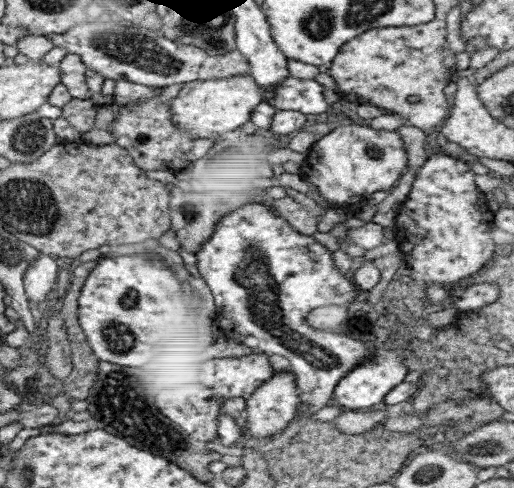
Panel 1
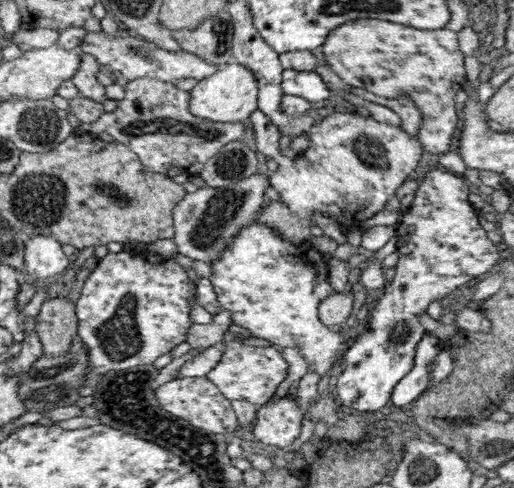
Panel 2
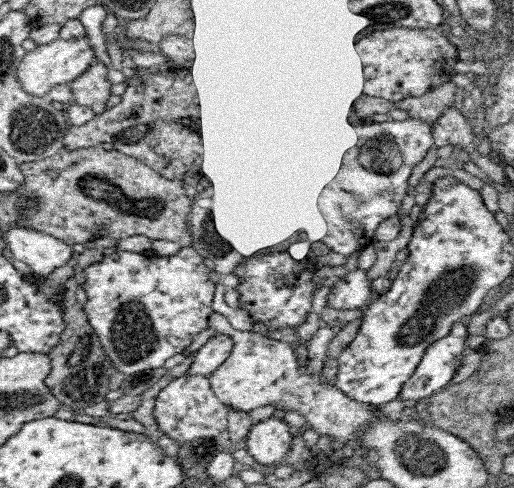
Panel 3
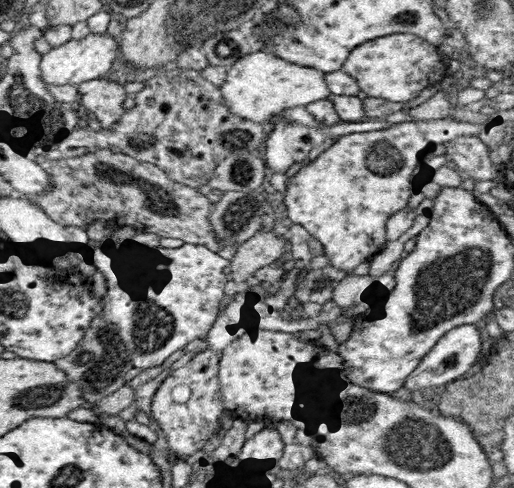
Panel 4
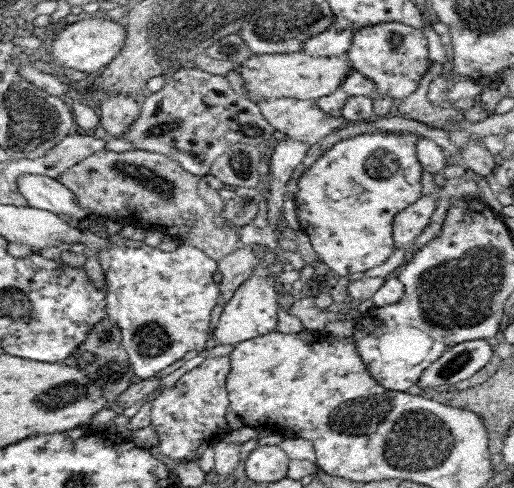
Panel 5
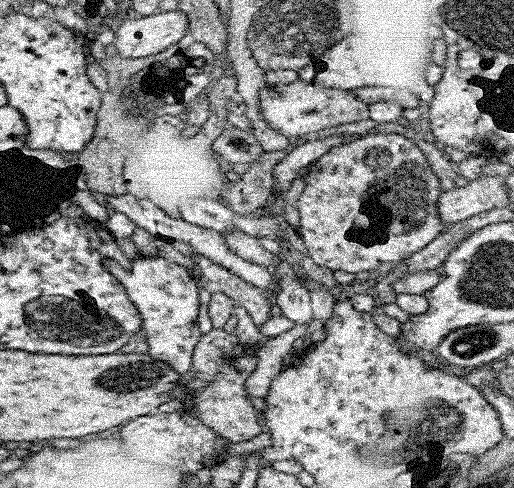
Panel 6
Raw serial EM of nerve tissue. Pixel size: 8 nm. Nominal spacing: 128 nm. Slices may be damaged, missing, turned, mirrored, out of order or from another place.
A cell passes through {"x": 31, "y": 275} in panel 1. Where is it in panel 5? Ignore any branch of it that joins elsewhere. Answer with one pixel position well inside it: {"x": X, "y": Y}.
{"x": 38, "y": 228}

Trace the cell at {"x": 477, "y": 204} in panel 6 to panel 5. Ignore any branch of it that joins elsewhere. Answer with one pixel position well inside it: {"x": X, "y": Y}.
{"x": 410, "y": 222}

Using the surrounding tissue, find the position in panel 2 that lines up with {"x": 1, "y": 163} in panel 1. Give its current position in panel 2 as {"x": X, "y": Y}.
{"x": 11, "y": 154}

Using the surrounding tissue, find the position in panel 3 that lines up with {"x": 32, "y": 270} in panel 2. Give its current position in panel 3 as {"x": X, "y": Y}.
{"x": 28, "y": 272}

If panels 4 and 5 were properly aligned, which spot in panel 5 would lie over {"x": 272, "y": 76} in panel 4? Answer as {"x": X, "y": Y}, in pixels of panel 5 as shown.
{"x": 274, "y": 72}

